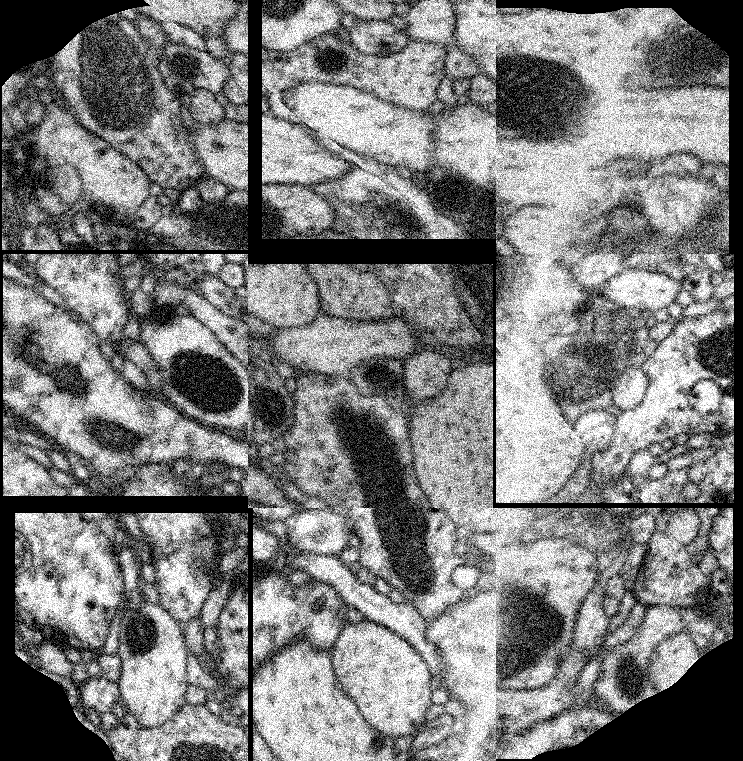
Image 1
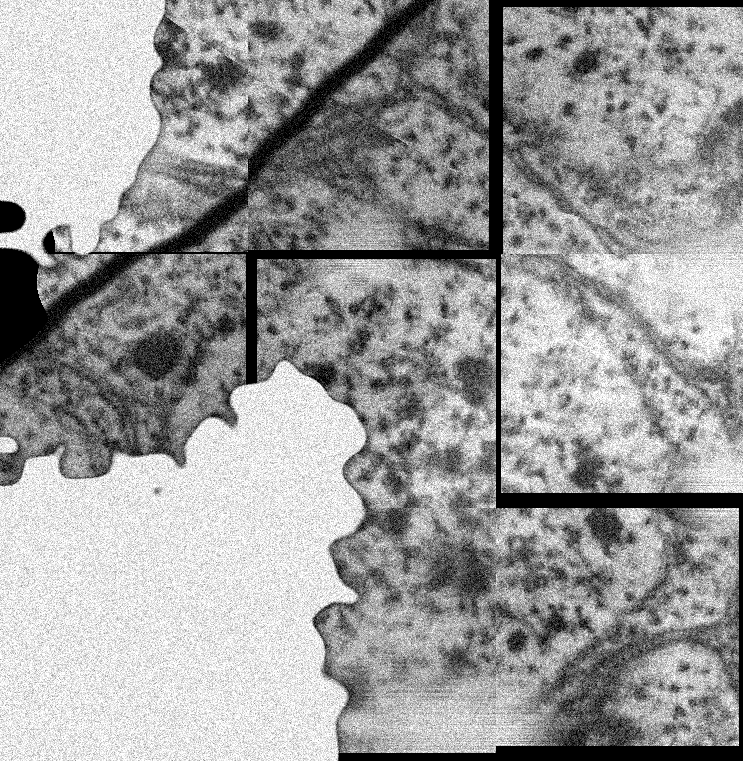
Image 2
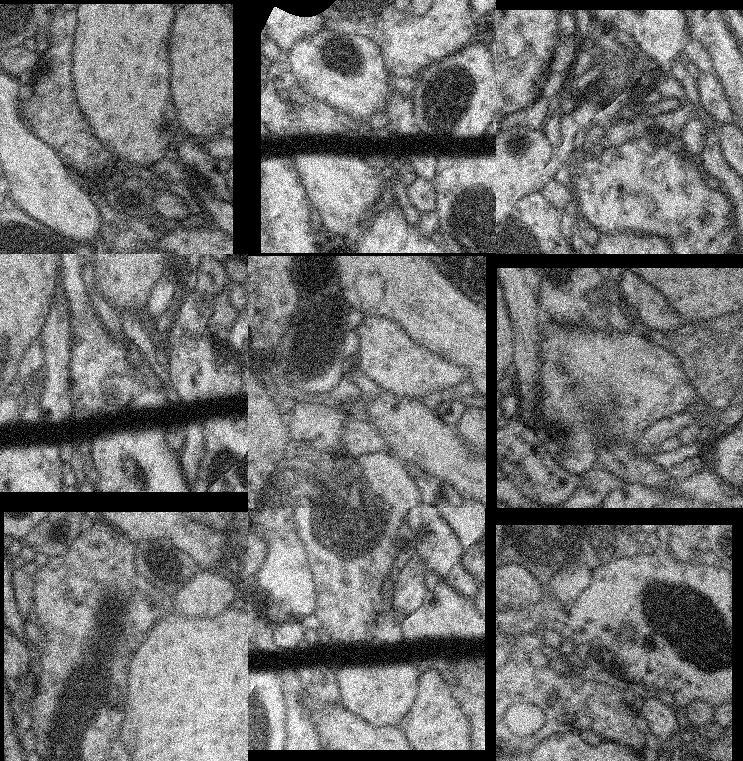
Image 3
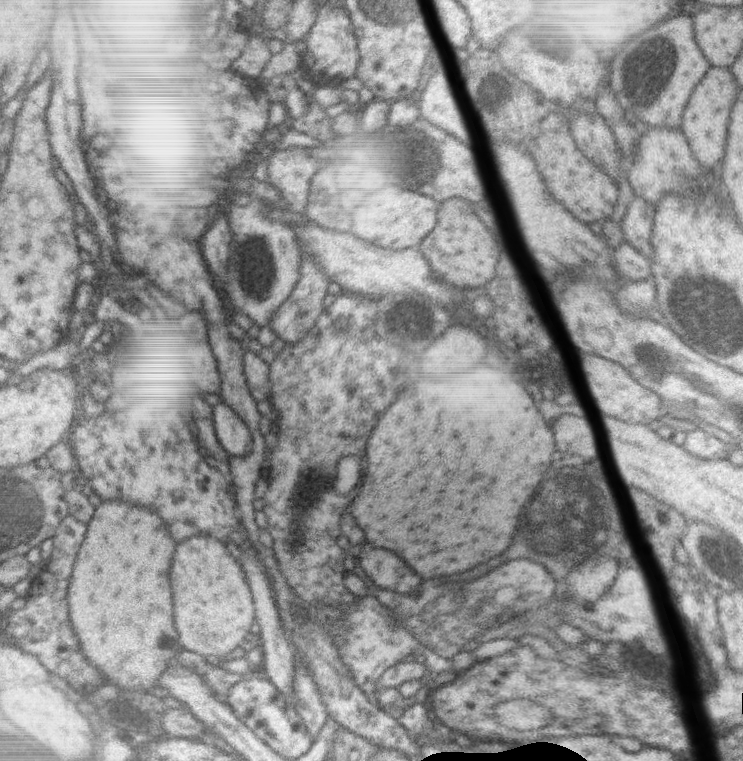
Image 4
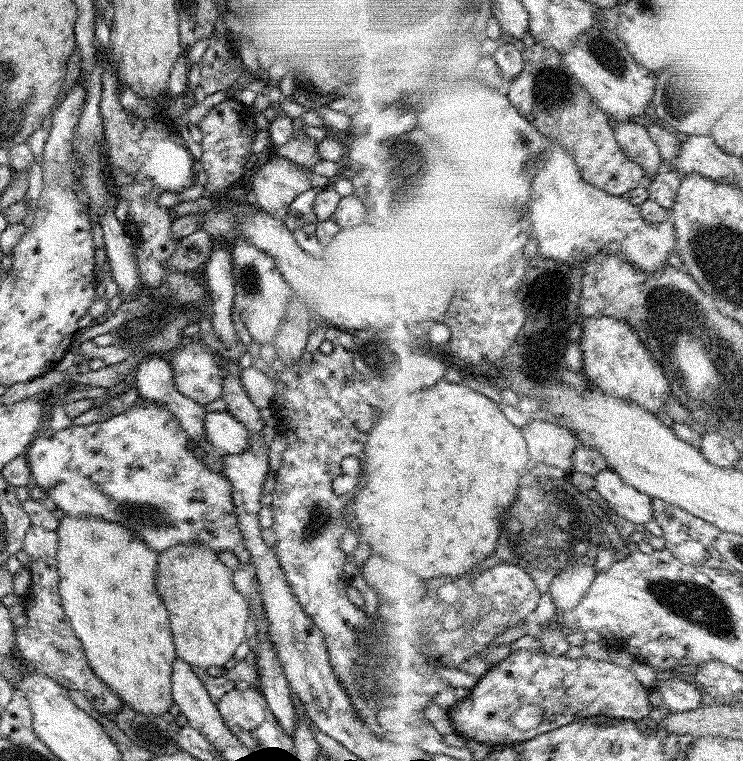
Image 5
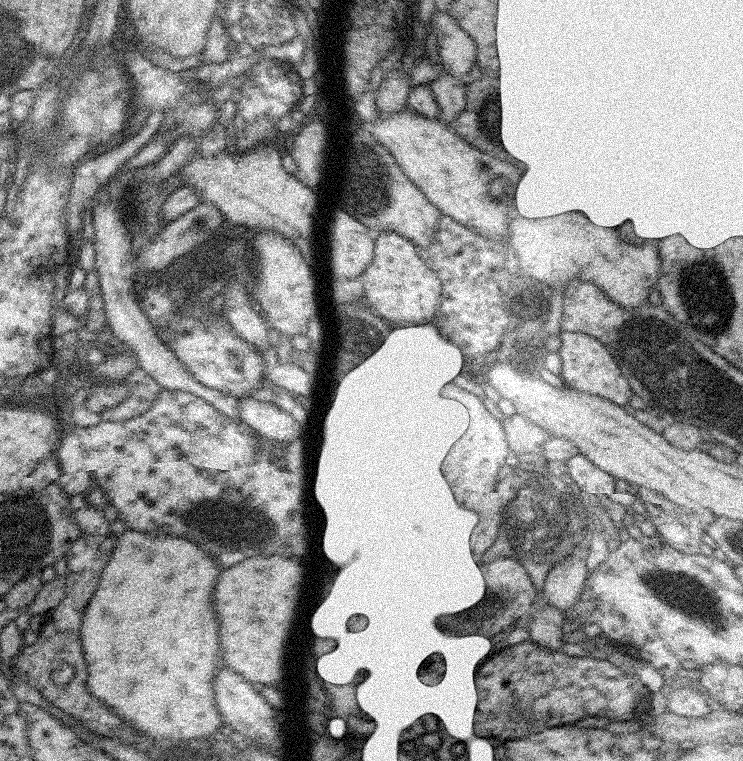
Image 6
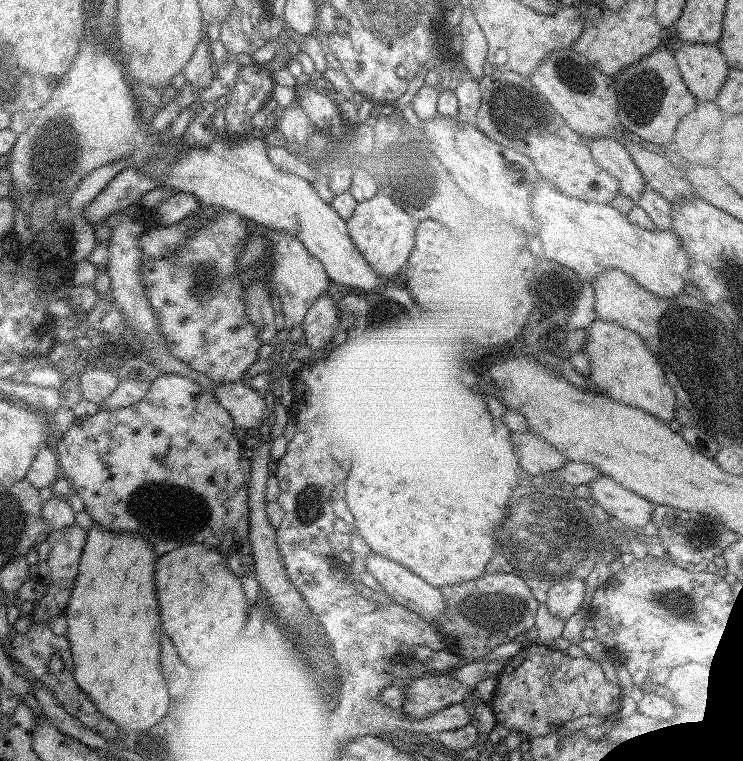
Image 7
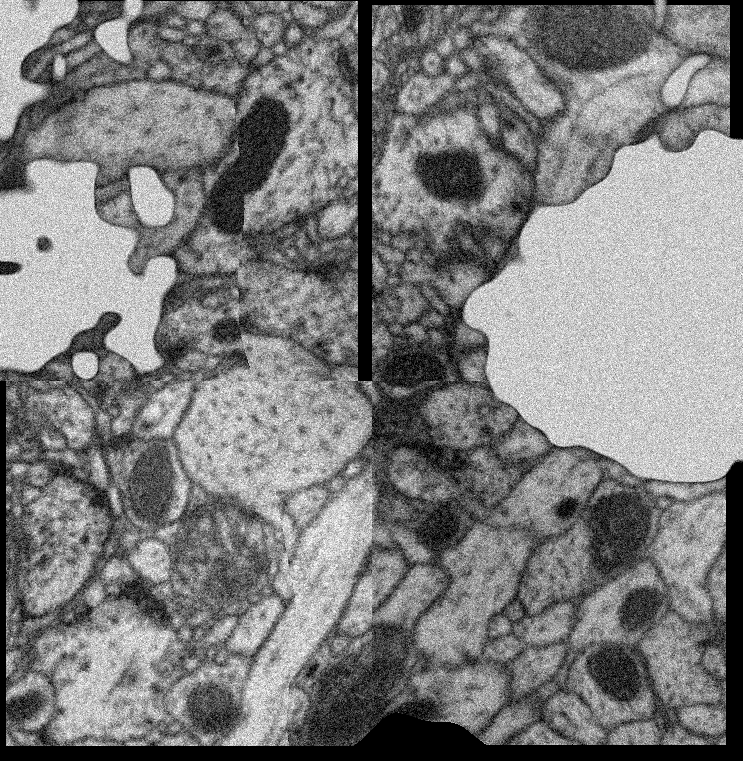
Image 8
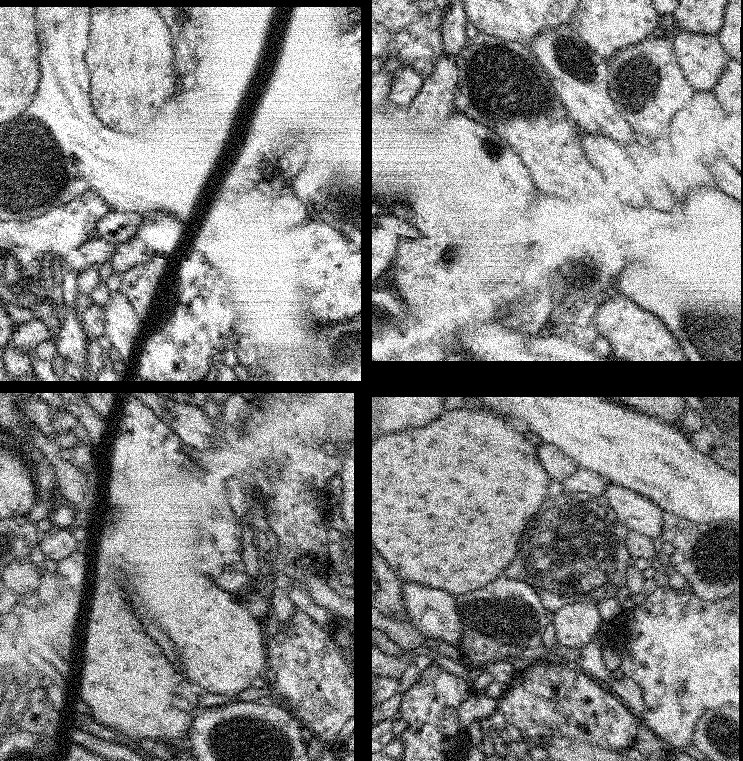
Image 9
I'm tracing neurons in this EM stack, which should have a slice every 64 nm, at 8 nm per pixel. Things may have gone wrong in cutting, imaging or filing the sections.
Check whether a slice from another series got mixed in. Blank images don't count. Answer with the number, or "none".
2

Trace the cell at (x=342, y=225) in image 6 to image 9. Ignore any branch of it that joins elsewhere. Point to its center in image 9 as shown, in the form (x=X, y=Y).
(x=338, y=275)

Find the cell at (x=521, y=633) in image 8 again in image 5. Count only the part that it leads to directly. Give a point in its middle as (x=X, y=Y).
(x=634, y=140)

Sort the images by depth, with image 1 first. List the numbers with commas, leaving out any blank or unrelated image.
1, 3, 4, 5, 6, 7, 8, 9

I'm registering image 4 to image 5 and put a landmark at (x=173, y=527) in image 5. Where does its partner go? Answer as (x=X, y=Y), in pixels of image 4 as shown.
(x=189, y=523)

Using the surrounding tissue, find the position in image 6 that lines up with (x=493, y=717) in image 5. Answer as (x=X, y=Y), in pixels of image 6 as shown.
(x=481, y=714)

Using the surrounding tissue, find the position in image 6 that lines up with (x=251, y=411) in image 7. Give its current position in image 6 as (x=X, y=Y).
(x=278, y=423)

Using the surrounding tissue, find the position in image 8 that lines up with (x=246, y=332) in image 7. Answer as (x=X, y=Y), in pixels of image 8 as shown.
(x=404, y=216)

